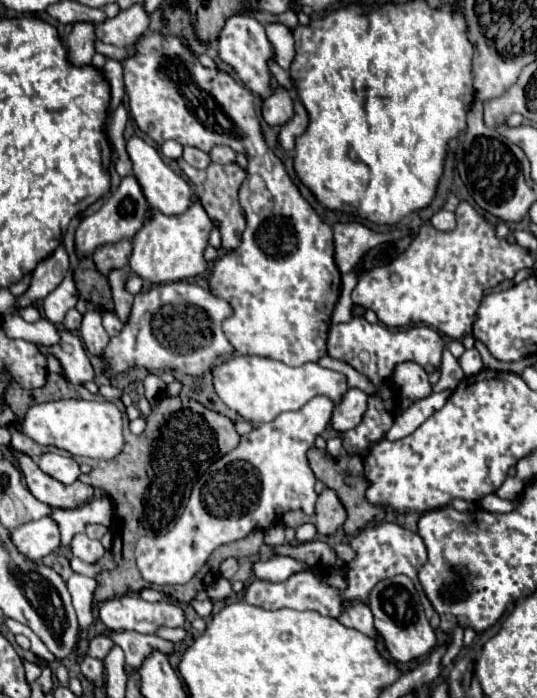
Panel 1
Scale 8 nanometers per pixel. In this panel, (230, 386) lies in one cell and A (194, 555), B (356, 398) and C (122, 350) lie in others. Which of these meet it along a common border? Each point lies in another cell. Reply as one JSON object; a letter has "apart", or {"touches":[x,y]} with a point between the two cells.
{"A":{"touches":[299,408]},"B":{"touches":[342,397]},"C":{"touches":[221,360]}}

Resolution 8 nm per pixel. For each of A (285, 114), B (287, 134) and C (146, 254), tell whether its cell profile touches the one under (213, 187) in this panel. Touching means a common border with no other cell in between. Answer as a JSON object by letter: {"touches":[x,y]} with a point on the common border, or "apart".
{"A":"apart","B":"apart","C":{"touches":[203,206]}}

